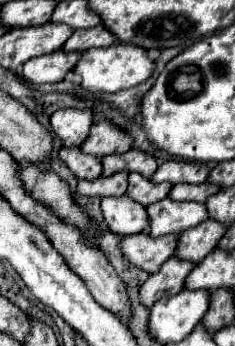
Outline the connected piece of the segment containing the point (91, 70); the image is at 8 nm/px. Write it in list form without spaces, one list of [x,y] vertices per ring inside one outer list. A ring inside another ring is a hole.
[[[112,45],[106,49],[88,49],[80,53],[78,63],[74,65],[74,73],[80,75],[80,87],[86,91],[100,91],[100,93],[116,93],[128,87],[134,87],[138,83],[144,83],[154,69],[154,61],[148,57],[148,53],[142,47],[132,45]]]

